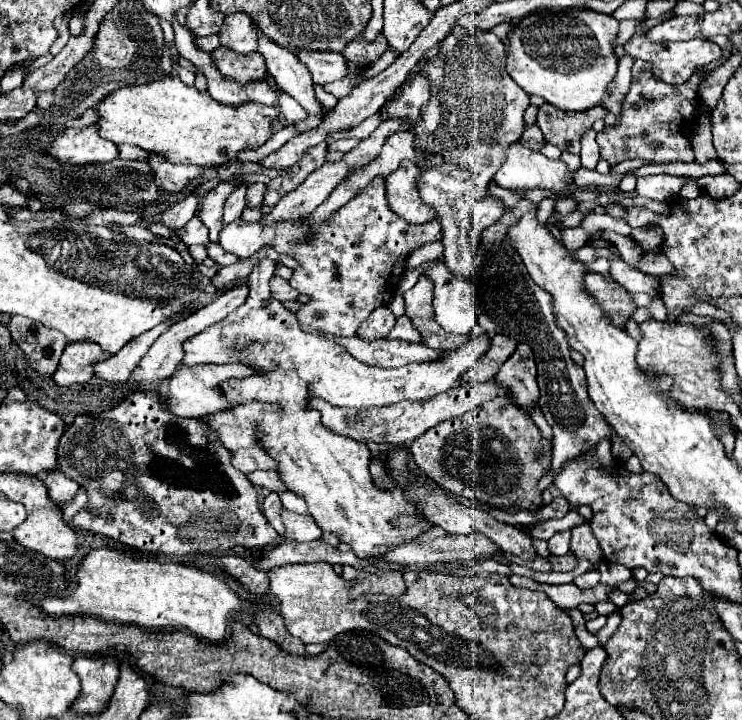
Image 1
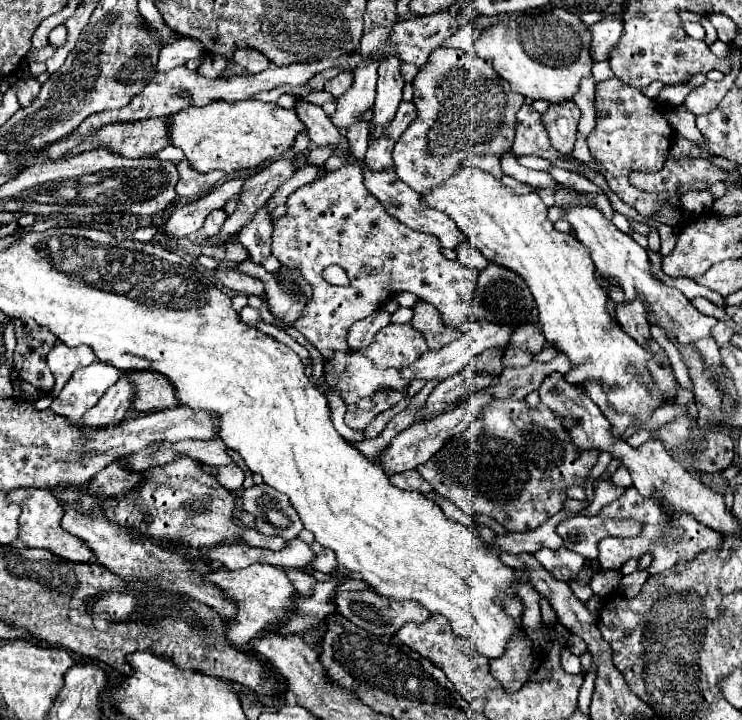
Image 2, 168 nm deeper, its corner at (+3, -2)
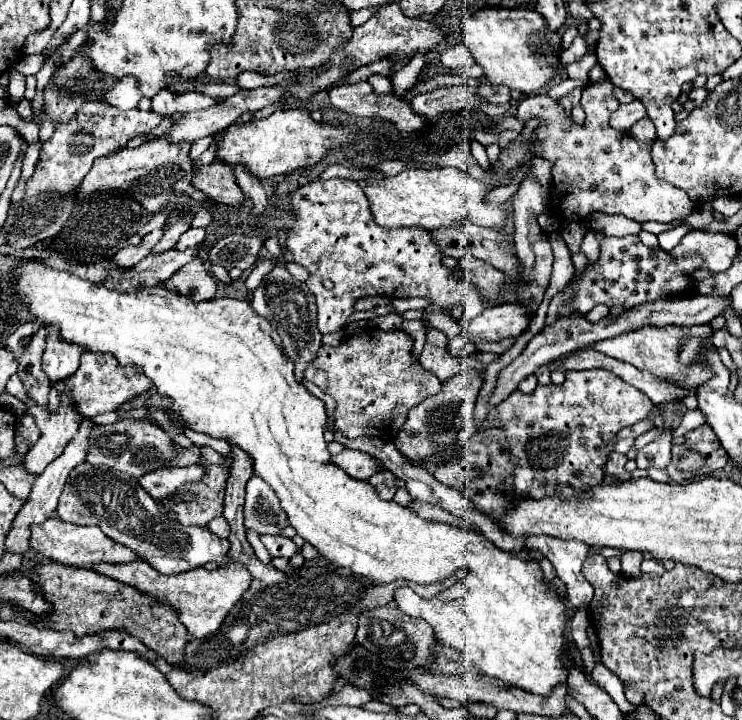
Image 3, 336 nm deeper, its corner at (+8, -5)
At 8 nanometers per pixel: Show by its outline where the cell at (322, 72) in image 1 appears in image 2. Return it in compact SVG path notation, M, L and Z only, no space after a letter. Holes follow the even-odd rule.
M343 73L343 75L337 75L335 79L325 81L323 89L339 97L339 95L343 95L343 93L345 93L345 91L351 87L351 83L353 83L353 75L351 75L351 73Z

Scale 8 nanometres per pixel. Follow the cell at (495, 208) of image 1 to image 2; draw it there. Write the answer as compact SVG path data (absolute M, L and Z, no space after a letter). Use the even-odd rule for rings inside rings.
M465 237L457 247L457 257L463 265L467 265L469 269L475 269L475 271L483 271L487 265L487 259L481 255L481 251L477 251L477 247L473 247L473 243L469 243L469 239L465 239Z

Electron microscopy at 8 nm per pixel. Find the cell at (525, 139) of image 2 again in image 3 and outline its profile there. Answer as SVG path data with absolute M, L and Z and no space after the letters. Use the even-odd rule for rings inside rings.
M610 82L592 84L582 92L580 106L586 112L584 124L576 124L572 118L560 114L560 102L536 94L524 98L516 116L522 122L538 116L542 122L536 128L536 136L540 140L540 156L554 162L552 166L552 192L550 206L560 224L566 222L582 222L594 212L604 214L622 214L636 222L672 222L676 218L686 218L692 214L694 204L690 202L684 190L658 180L654 172L654 164L650 160L650 142L638 142L630 134L616 132L608 126L608 118L618 109L620 102L612 94Z

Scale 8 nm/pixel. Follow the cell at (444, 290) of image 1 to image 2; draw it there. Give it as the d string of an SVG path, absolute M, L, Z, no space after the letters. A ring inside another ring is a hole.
M343 165L337 171L327 173L323 179L299 187L287 199L287 213L273 219L273 255L289 269L295 269L311 285L311 299L305 303L303 313L295 319L293 327L305 335L305 339L321 351L323 357L333 355L335 351L349 349L347 333L355 321L361 321L373 311L385 307L385 301L393 299L401 291L415 293L427 303L435 305L441 313L441 319L447 327L457 329L463 321L469 319L469 297L477 285L477 271L465 267L459 259L449 261L443 257L437 237L405 227L399 219L389 215L381 201L365 187L363 169L357 165ZM329 265L339 265L347 271L349 287L337 287L323 279L323 269Z

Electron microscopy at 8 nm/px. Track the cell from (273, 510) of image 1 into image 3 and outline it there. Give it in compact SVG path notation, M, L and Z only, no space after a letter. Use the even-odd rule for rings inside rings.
M222 516L214 518L212 522L208 522L206 528L208 528L212 534L216 534L218 538L228 538L228 534L230 534L230 526L228 526L228 522L226 522Z

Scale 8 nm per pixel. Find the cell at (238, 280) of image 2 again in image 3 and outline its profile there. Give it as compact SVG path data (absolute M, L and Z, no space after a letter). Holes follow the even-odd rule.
M196 256L192 262L182 266L172 278L164 282L164 288L174 294L190 296L192 300L210 300L218 290L218 282L210 276L208 268L203 264L202 258Z

